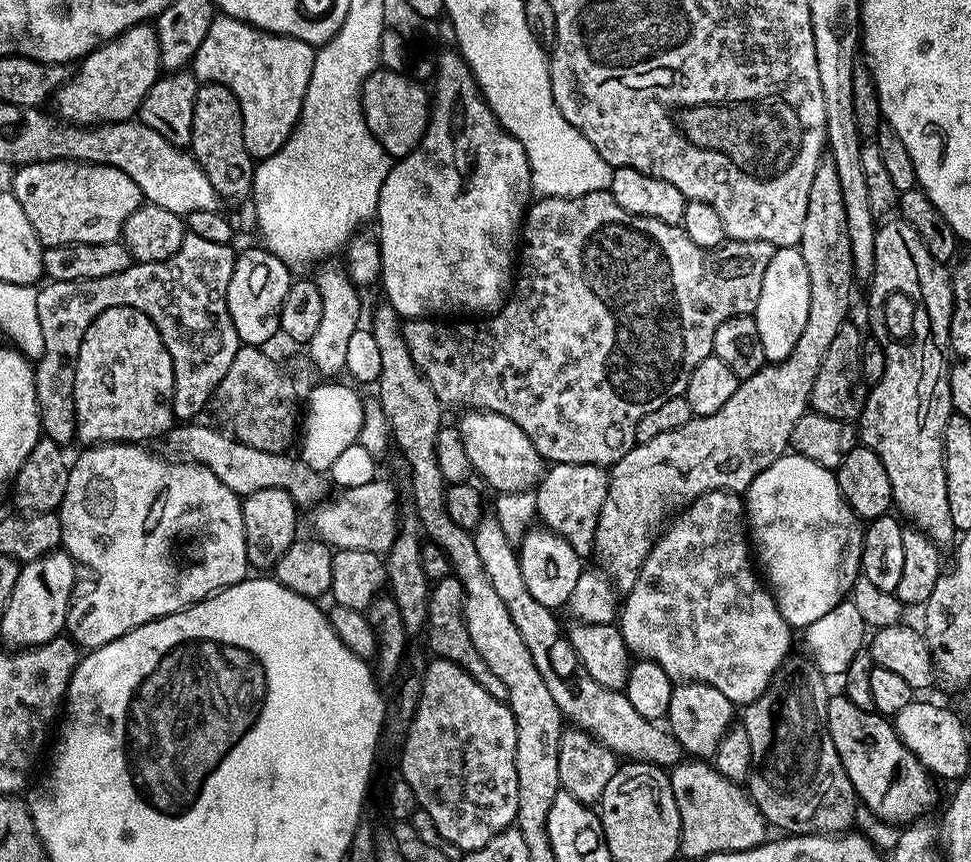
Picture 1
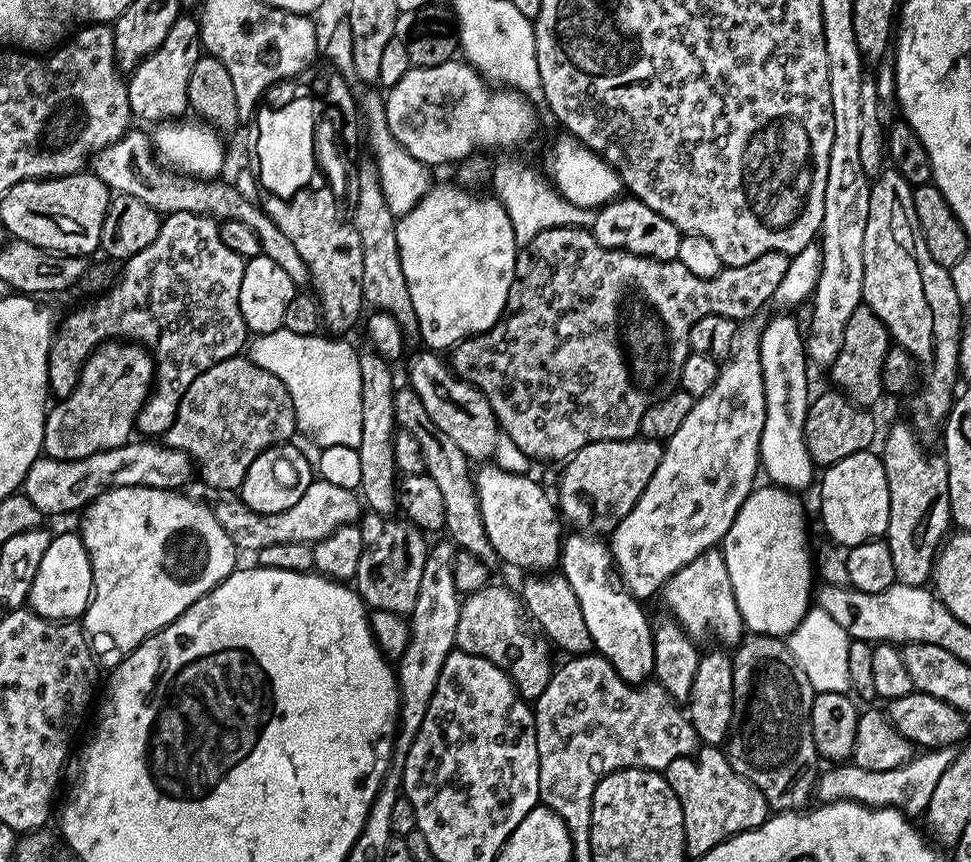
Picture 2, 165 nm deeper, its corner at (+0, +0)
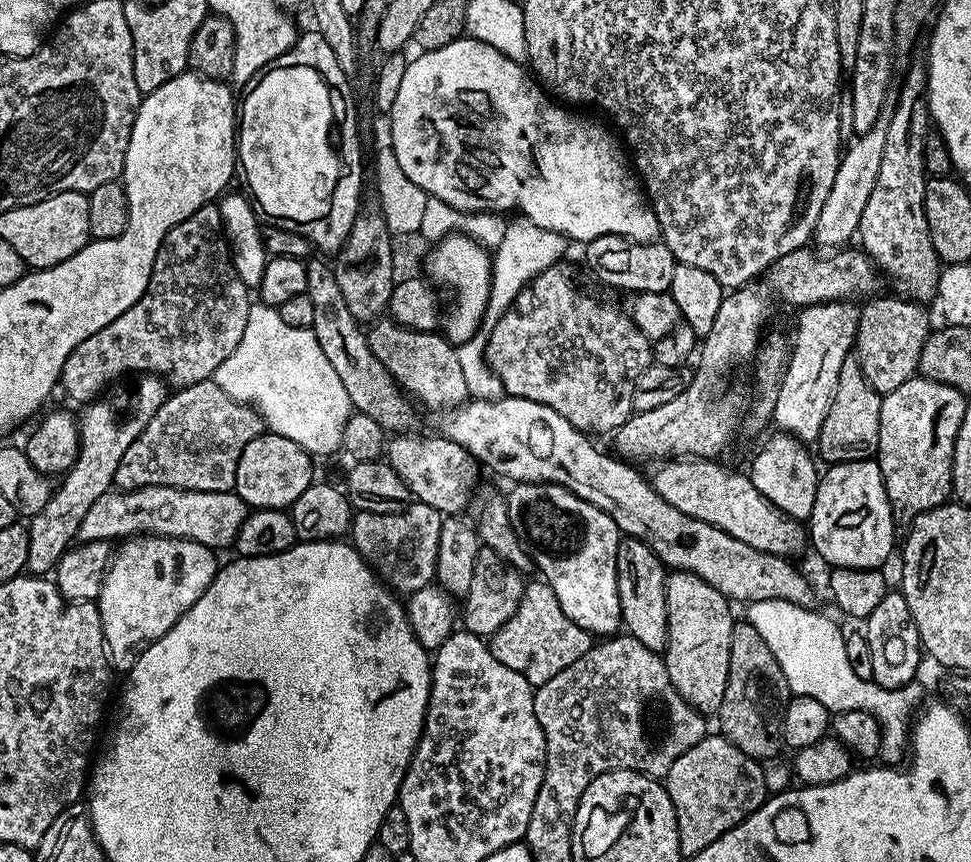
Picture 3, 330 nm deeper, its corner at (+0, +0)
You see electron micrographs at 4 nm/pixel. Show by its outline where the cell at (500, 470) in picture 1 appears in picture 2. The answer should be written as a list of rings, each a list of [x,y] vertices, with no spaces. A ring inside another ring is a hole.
[[[432,350],[421,351],[421,356],[412,360],[408,368],[407,383],[422,398],[422,406],[426,406],[426,414],[434,418],[434,426],[447,434],[468,456],[472,462],[488,462],[496,452],[496,439],[501,439],[502,433],[496,422],[496,415],[488,399],[476,389],[473,384],[467,384],[452,371],[447,359],[439,360]]]

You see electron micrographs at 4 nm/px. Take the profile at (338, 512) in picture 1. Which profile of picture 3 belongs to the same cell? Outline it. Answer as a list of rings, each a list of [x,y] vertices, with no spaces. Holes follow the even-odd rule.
[[[148,485],[130,491],[110,490],[87,510],[79,527],[77,541],[109,542],[135,535],[178,537],[204,544],[213,550],[235,545],[236,535],[249,514],[249,507],[235,491],[220,493],[189,492],[178,487]]]

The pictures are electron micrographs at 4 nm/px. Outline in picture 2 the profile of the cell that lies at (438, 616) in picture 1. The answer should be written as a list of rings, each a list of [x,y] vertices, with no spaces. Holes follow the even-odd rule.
[[[490,582],[482,590],[469,592],[461,599],[456,648],[494,662],[494,666],[498,666],[510,677],[522,699],[534,702],[540,697],[542,690],[546,690],[552,677],[553,649],[547,639],[539,635],[531,636],[527,627],[529,625],[526,623],[521,597],[517,593],[515,596],[510,589],[503,588],[496,582]]]

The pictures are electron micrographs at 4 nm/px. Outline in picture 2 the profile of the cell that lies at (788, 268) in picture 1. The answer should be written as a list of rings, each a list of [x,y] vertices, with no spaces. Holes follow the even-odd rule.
[[[780,314],[760,334],[760,365],[766,394],[766,422],[760,439],[760,467],[777,488],[801,490],[812,480],[814,465],[806,450],[804,427],[810,403],[808,396],[808,368],[810,361],[806,351],[806,336],[796,325],[792,314]]]

